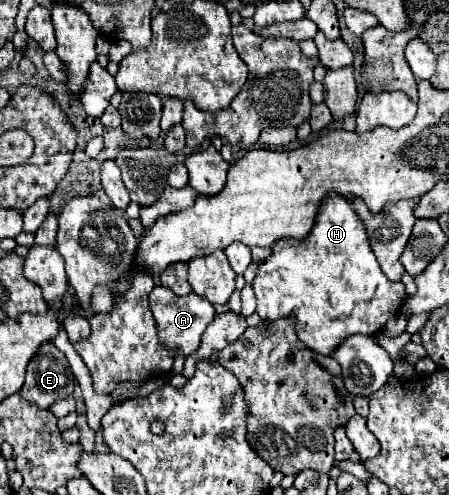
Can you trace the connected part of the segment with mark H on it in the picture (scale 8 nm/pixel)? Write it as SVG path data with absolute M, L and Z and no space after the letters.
M327 193L319 205L319 213L311 233L305 239L283 237L275 241L273 253L259 265L253 279L253 291L257 297L257 313L263 321L275 321L295 311L297 335L315 353L329 355L349 335L373 335L399 313L405 299L405 285L401 281L389 281L381 271L377 257L369 245L365 225L353 211L351 201L339 193Z

